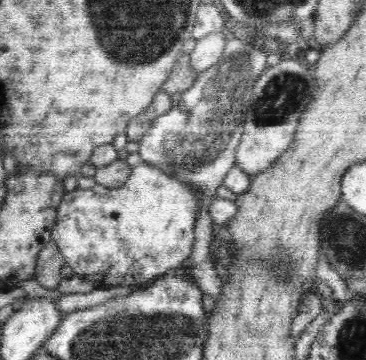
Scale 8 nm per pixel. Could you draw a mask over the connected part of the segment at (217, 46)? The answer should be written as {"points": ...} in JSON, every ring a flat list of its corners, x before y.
{"points":[[221,31,211,32,201,39,197,41,195,49,190,53,190,67,197,75,217,64,227,44]]}

